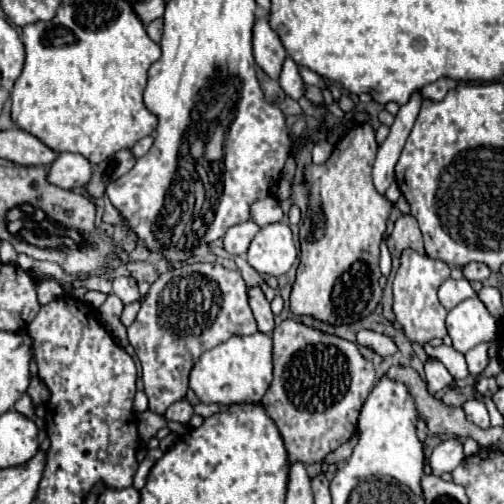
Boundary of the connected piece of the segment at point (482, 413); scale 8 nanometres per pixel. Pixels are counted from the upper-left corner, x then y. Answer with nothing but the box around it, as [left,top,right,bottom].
[462,397,490,429]

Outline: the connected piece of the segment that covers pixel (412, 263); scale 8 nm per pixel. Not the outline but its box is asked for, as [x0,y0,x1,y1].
[394,251,450,343]

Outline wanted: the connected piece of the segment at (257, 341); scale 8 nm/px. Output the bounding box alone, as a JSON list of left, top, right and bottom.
[190,335,272,405]

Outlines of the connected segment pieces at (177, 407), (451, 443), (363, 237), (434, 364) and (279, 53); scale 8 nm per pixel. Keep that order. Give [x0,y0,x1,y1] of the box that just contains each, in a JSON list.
[[164,401,194,425],[430,439,464,477],[290,123,390,325],[424,355,454,393],[252,17,286,79]]

